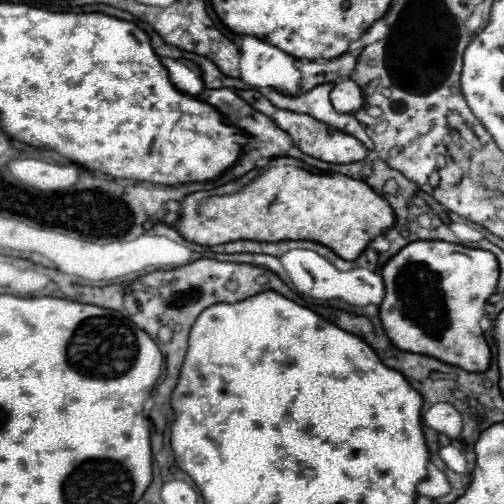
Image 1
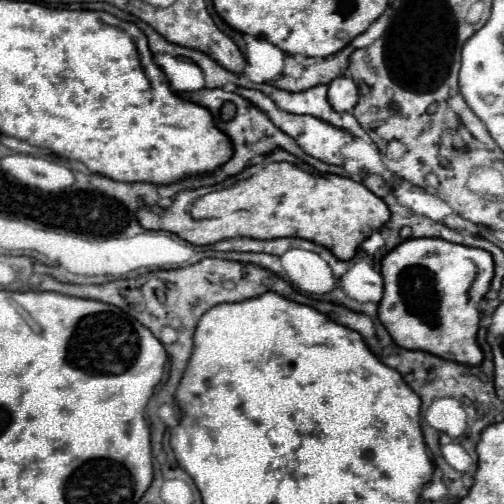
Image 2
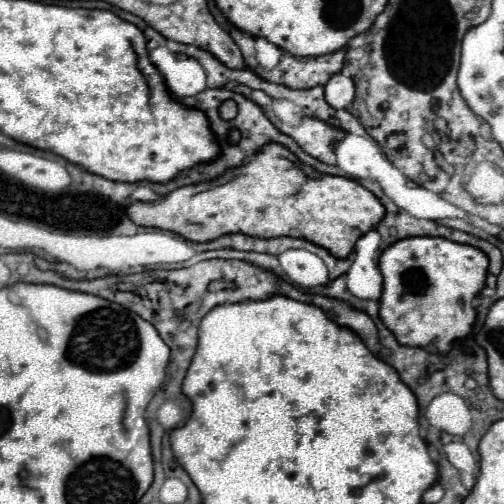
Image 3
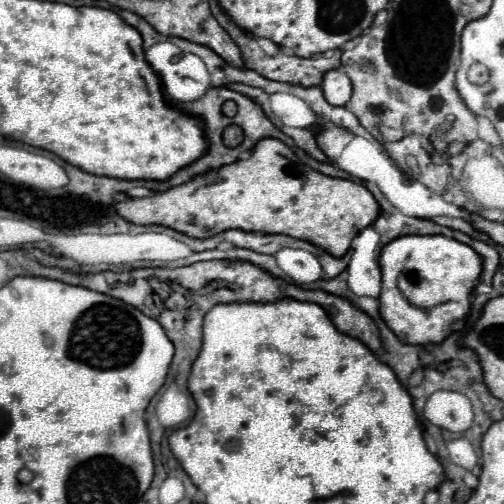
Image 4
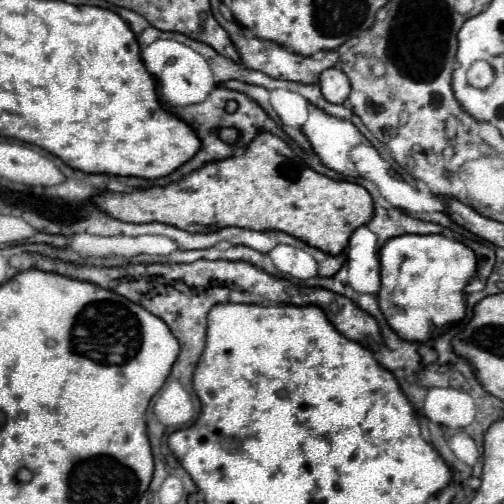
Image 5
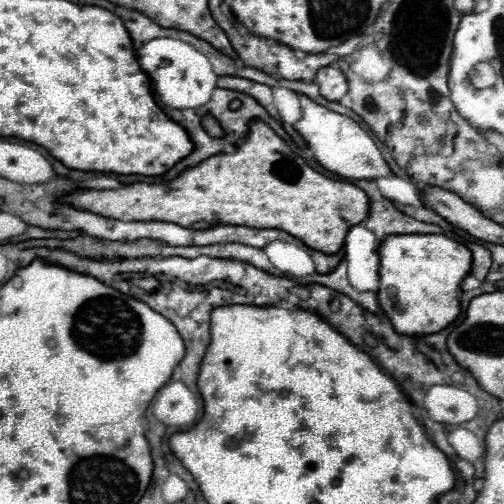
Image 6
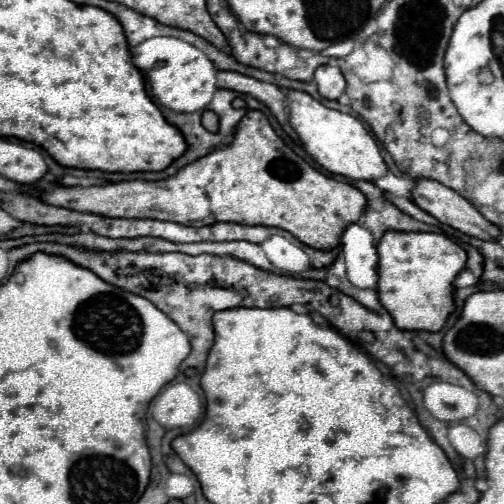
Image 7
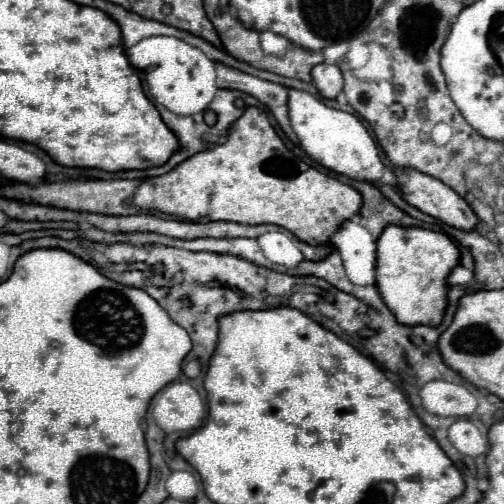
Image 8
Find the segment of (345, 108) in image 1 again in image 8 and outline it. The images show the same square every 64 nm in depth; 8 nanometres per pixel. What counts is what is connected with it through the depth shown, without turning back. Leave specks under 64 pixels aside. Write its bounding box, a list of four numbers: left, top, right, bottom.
[312,64,344,98]

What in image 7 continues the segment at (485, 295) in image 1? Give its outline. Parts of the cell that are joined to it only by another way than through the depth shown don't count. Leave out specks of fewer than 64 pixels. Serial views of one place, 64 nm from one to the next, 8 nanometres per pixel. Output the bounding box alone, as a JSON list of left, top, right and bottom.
[378,232,466,332]

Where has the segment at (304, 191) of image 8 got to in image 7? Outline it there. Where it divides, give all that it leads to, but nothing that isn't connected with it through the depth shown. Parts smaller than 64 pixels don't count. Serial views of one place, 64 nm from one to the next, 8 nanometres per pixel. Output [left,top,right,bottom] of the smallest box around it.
[150,110,366,250]

